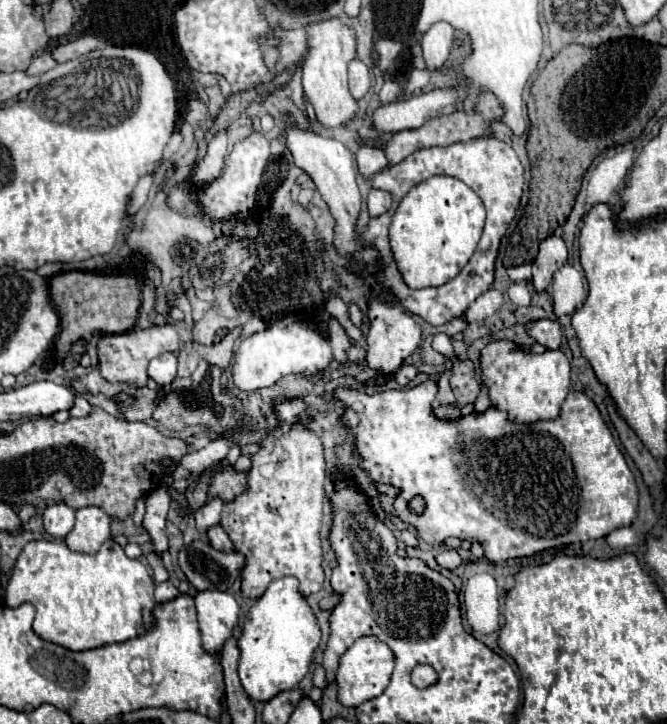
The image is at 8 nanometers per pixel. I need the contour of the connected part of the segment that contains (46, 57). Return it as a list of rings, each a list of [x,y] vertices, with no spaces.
[[[44,52],[44,54],[40,54],[40,56],[36,56],[36,58],[32,60],[32,64],[28,66],[26,74],[28,74],[28,76],[40,76],[40,74],[48,72],[48,70],[54,68],[54,66],[56,66],[56,62],[52,60],[52,56],[50,56],[48,52]]]

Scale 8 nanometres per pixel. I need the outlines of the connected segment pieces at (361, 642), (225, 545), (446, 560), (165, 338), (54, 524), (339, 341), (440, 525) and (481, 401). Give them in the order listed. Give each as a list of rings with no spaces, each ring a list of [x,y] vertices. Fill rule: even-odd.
[[[362,636],[358,638],[340,658],[336,682],[338,682],[338,700],[344,706],[358,706],[370,698],[376,698],[382,694],[382,690],[388,686],[390,676],[394,672],[394,654],[388,648],[386,642],[382,642],[376,636]]]
[[[216,524],[216,526],[212,526],[212,528],[208,528],[208,540],[210,540],[210,544],[216,548],[216,550],[222,550],[222,552],[230,552],[230,550],[234,550],[234,544],[230,542],[230,538],[228,538],[228,534]]]
[[[440,550],[436,554],[436,562],[442,566],[442,568],[448,568],[448,570],[454,570],[462,564],[462,558],[458,556],[456,550]]]
[[[172,324],[150,326],[146,330],[132,330],[124,334],[106,334],[98,342],[100,371],[112,371],[112,382],[124,382],[132,388],[144,388],[148,382],[148,362],[164,352],[176,352],[182,348],[182,338]]]
[[[68,504],[48,506],[44,512],[44,530],[54,538],[66,538],[74,528],[76,510]]]
[[[330,318],[328,320],[328,334],[330,334],[330,342],[332,342],[332,348],[334,348],[334,358],[336,362],[340,364],[348,364],[348,348],[352,346],[344,326],[336,320],[336,318]]]
[[[426,380],[410,390],[388,390],[372,396],[348,388],[336,392],[346,406],[342,422],[346,422],[356,436],[364,472],[378,482],[402,488],[402,494],[394,502],[394,510],[406,524],[412,524],[418,530],[418,536],[428,544],[442,544],[446,538],[456,536],[460,540],[478,542],[490,562],[504,562],[508,558],[532,556],[546,548],[600,540],[616,528],[634,522],[638,508],[634,474],[598,408],[586,394],[570,392],[562,404],[560,418],[554,422],[514,424],[508,422],[504,414],[504,430],[502,412],[494,408],[488,408],[482,416],[468,414],[456,422],[434,418],[430,406],[436,394],[436,380]],[[462,460],[466,460],[466,474],[458,474],[456,468],[458,464],[464,464]],[[414,496],[422,496],[426,502],[422,514],[412,514],[408,508],[408,502]]]
[[[482,383],[480,387],[481,387],[480,394],[476,399],[476,402],[474,403],[474,412],[477,414],[483,413],[490,405],[488,389]]]

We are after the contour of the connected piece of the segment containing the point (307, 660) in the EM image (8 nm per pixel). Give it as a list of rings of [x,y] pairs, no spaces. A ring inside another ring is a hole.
[[[294,576],[272,580],[266,592],[248,610],[246,620],[248,622],[244,622],[238,638],[238,674],[246,694],[254,700],[266,702],[278,692],[298,686],[298,682],[310,672],[322,634],[316,614],[310,608],[308,598],[300,592],[298,580]]]

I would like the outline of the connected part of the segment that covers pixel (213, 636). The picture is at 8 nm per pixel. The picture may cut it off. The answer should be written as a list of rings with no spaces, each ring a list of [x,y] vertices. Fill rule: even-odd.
[[[202,590],[194,596],[198,622],[202,632],[204,650],[216,652],[222,650],[222,642],[230,638],[238,624],[238,604],[228,592]]]

